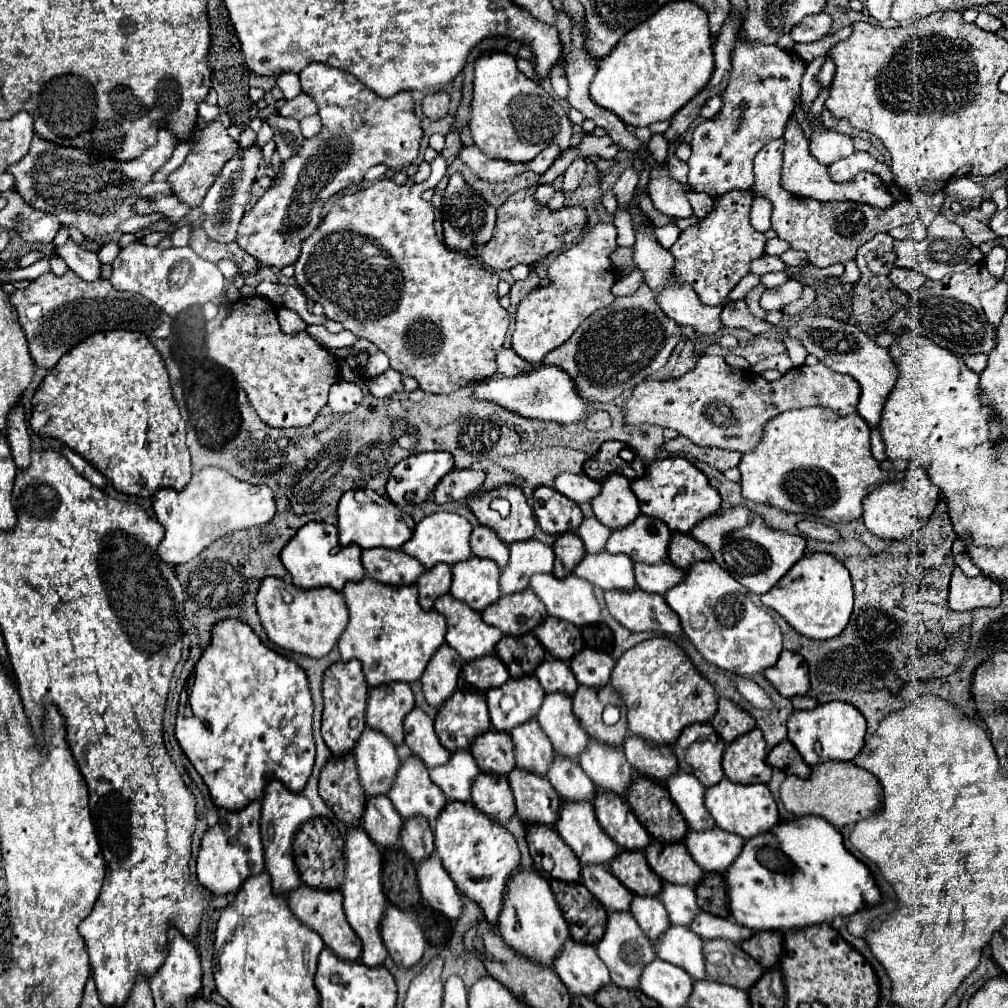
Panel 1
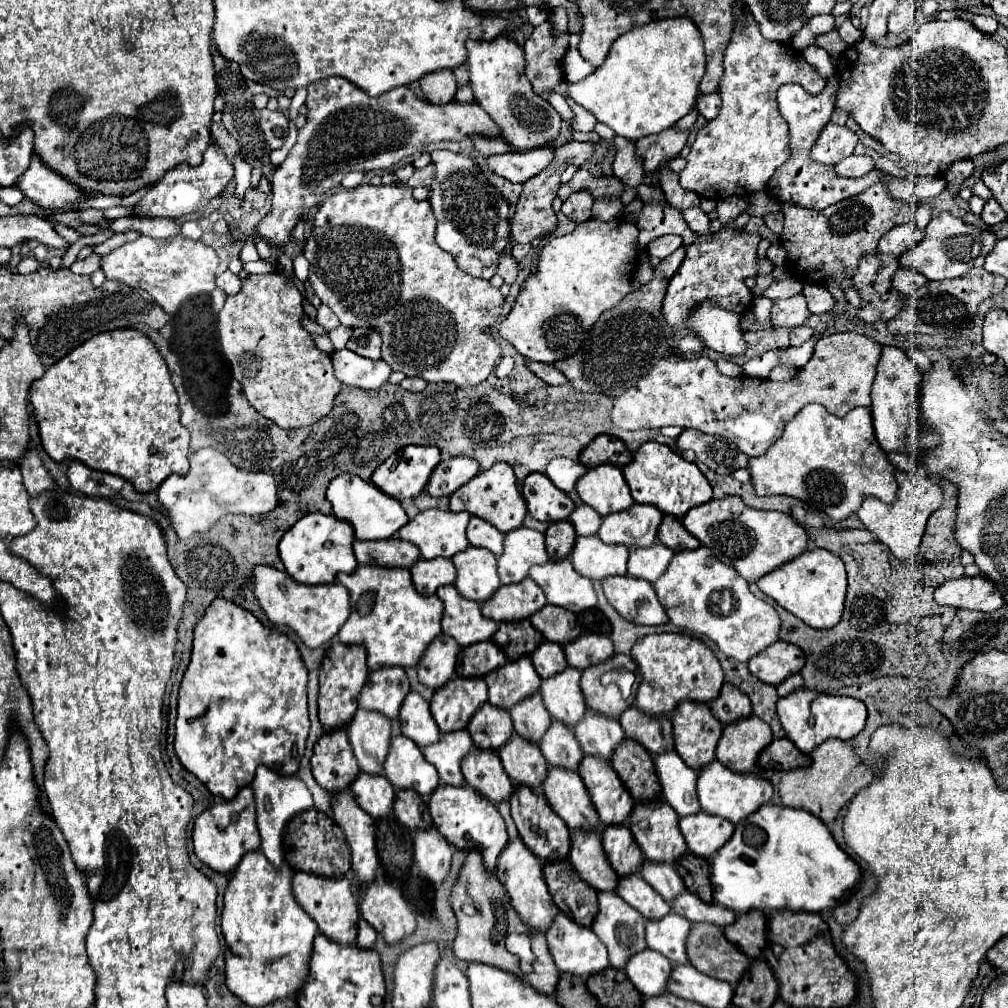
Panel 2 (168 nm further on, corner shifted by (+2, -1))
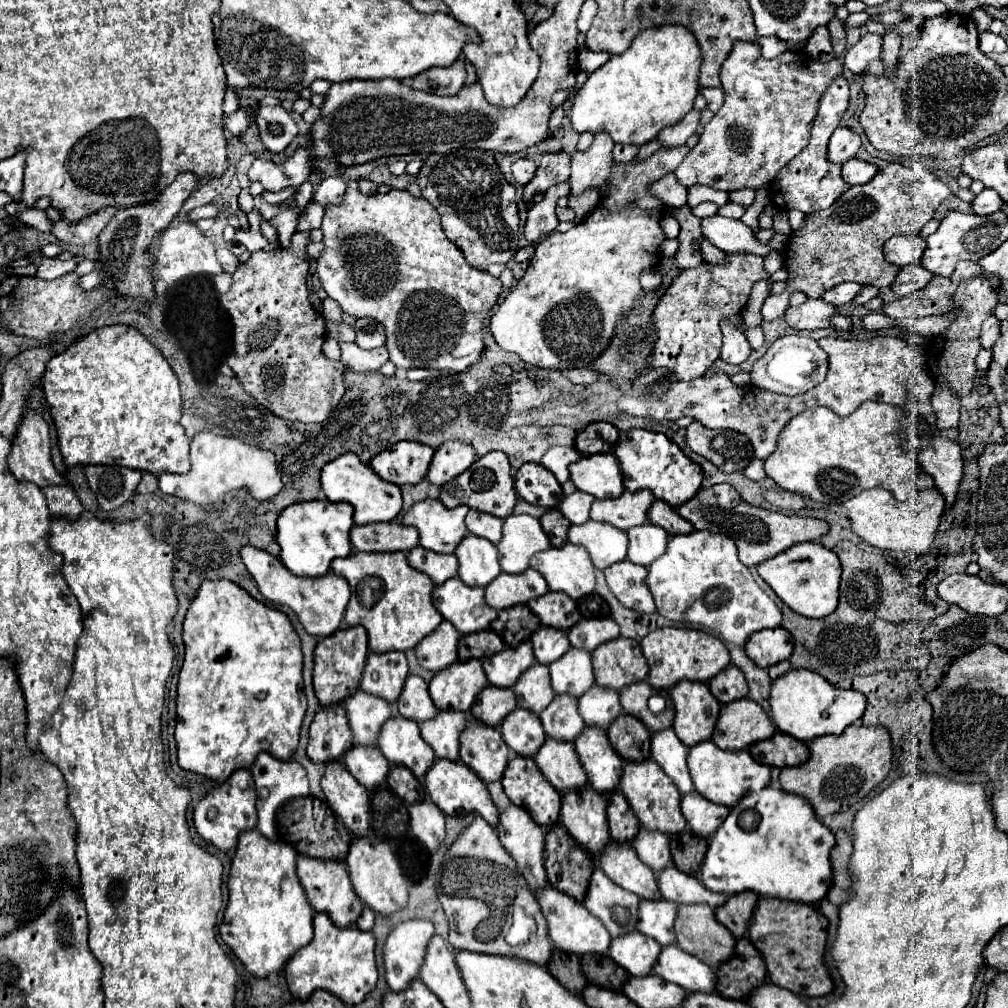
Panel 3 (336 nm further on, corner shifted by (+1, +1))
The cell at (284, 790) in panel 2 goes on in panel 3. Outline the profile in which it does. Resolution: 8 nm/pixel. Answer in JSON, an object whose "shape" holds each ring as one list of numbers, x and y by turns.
{"shape":[[261,752,255,760,255,764,251,766,251,774,253,774,255,790,257,790,257,796,259,796,257,798,257,814,259,814,257,828,263,836,267,836,269,840,275,842,277,840,277,834,275,834,275,814,277,814,277,810,287,800,309,796,309,782,307,782,305,768,301,768,301,764,297,764,295,760,281,762,281,760,275,760,271,754]]}

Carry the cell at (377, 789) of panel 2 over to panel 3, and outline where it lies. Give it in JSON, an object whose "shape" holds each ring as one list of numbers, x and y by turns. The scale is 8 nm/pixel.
{"shape":[[353,746,353,750,349,750,341,762,351,772,351,776,359,780,359,784,369,792,383,786,389,776,389,762,379,752,379,748]]}

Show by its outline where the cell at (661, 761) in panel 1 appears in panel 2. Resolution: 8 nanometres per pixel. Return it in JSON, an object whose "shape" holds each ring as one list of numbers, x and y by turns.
{"shape":[[630,706,620,714,620,724,628,738,644,744,644,748,650,750,650,754,654,756,674,748,670,716,664,716,664,714,648,716,636,710,636,706]]}

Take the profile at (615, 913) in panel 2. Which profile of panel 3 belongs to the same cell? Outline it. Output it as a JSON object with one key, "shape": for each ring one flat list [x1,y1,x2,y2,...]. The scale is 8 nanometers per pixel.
{"shape":[[595,868,583,904,605,924,611,938,617,938,635,932,639,902,639,896,623,890,611,882,601,868]]}

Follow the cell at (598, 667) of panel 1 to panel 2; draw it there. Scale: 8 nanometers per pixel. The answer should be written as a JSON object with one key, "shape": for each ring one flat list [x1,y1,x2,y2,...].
{"shape":[[582,634,580,638,564,646,566,660,570,666,584,670,586,666,608,660,614,654,612,640,604,634]]}

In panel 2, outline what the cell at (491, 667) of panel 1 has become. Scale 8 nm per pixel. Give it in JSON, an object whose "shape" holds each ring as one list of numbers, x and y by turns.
{"shape":[[492,640,476,642,472,646,466,646,458,654,456,662,456,674,458,676,486,676,488,672,500,668,506,664,504,652,500,646,496,646]]}

